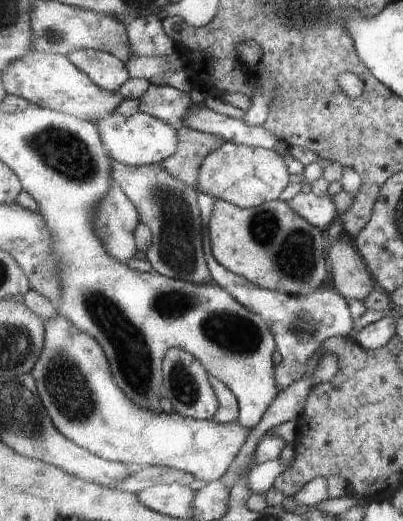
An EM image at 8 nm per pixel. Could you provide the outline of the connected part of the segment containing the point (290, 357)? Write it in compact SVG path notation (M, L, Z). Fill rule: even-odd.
M209 240L204 249L207 264L215 283L227 289L249 310L260 314L260 317L263 317L264 321L267 321L267 325L271 327L272 333L275 335L277 349L283 355L282 363L275 366L276 381L282 390L288 389L309 373L310 360L321 350L326 340L338 336L351 336L355 319L350 315L347 299L334 288L322 287L305 296L267 290L248 281L248 278L226 269L214 257L213 247Z

